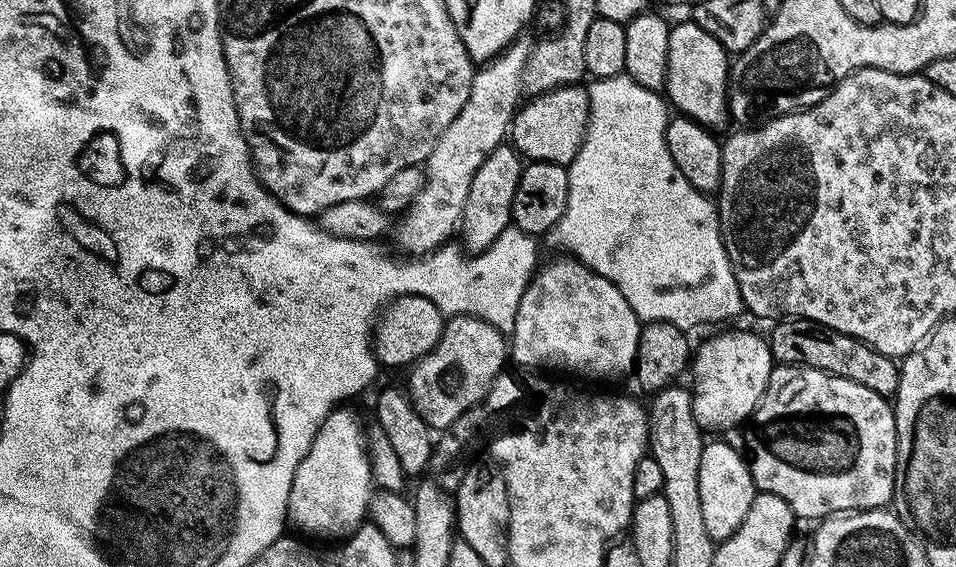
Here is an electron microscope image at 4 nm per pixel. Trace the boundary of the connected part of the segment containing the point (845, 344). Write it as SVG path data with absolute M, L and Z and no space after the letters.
M784 318L773 323L771 328L772 333L767 333L766 339L776 364L803 364L806 368L821 368L832 376L850 378L866 386L866 390L874 390L874 394L879 396L895 397L900 369L893 357L874 350L852 336L815 324L813 320Z

